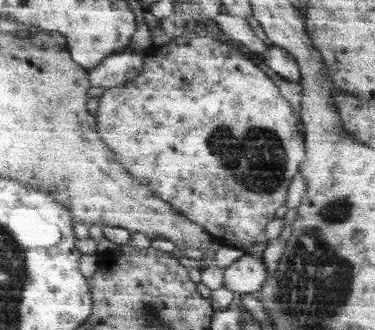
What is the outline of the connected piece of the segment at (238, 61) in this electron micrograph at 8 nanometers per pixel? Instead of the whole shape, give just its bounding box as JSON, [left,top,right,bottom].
[98,35,308,252]

